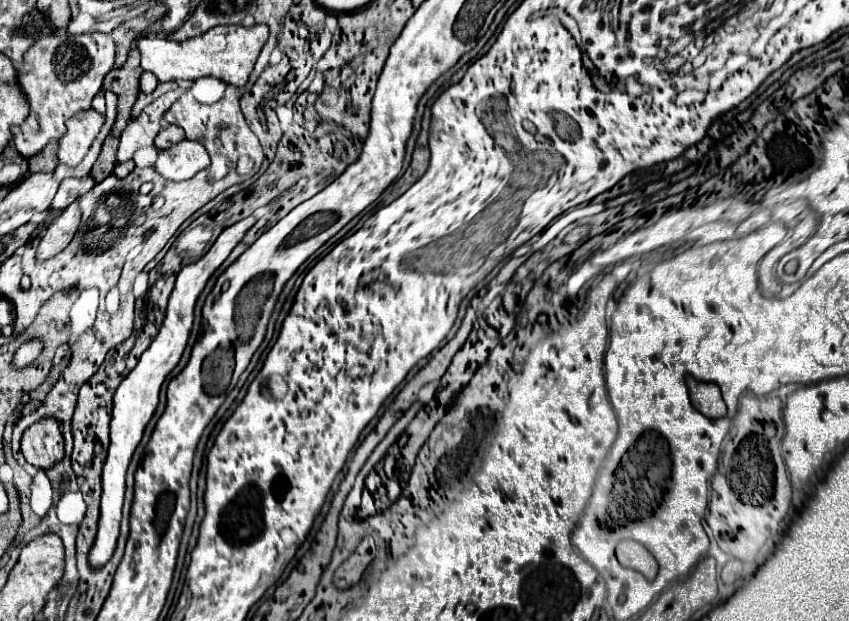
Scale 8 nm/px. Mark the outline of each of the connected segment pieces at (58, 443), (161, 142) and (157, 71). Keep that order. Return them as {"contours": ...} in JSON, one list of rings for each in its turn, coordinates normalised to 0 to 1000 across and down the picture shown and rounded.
{"contours":[[[[47,676],[26,702],[28,738],[42,754],[59,754],[75,738],[75,705],[66,676]]],[[[193,203],[193,206],[188,209],[188,216],[184,219],[181,232],[184,232],[184,238],[193,242],[193,238],[200,238],[200,235],[214,229],[217,222],[219,222],[219,219],[217,219],[217,209],[214,209],[212,203]]],[[[302,39],[297,45],[287,45],[287,42],[254,42],[250,48],[245,48],[238,58],[231,61],[221,61],[217,68],[205,68],[205,64],[193,64],[191,58],[167,58],[160,64],[160,77],[167,90],[167,113],[170,116],[179,116],[186,132],[203,132],[203,129],[233,129],[238,122],[250,122],[257,126],[266,135],[273,138],[287,138],[292,132],[292,122],[299,110],[299,100],[311,74],[316,61],[316,42],[311,39]]]]}

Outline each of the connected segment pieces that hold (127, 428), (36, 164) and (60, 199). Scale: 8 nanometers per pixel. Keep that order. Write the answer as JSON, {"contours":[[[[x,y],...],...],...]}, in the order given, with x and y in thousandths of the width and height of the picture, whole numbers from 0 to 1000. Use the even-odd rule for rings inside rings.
{"contours":[[[[292,348],[273,364],[269,364],[250,393],[250,399],[243,406],[243,412],[238,412],[233,422],[226,422],[221,428],[217,428],[210,438],[207,448],[207,461],[200,473],[198,483],[198,499],[196,499],[196,512],[191,519],[191,528],[186,535],[186,541],[181,544],[181,551],[177,554],[177,560],[165,573],[163,589],[144,612],[144,618],[139,622],[137,634],[134,634],[134,663],[132,663],[132,680],[130,680],[130,721],[127,721],[127,734],[122,744],[122,757],[120,757],[120,815],[118,815],[118,844],[115,844],[115,863],[113,873],[106,886],[106,908],[111,915],[118,915],[120,908],[125,908],[137,882],[137,866],[141,857],[141,834],[144,834],[144,808],[146,808],[146,773],[148,773],[148,754],[151,744],[160,725],[160,718],[167,709],[170,689],[177,680],[184,654],[186,654],[186,634],[188,634],[188,622],[193,615],[193,609],[205,596],[205,589],[210,586],[224,531],[226,531],[226,512],[229,512],[229,490],[236,477],[236,470],[240,467],[245,448],[252,441],[252,435],[269,415],[269,409],[276,403],[276,396],[285,386],[285,380],[290,377],[290,370],[302,357],[299,348]]],[[[59,229],[49,245],[40,248],[33,261],[33,280],[42,280],[42,277],[61,277],[66,267],[68,267],[68,251],[66,251],[66,242],[68,242],[68,229]]],[[[106,283],[101,287],[82,287],[82,290],[73,290],[66,319],[61,322],[59,338],[75,338],[78,332],[82,332],[90,319],[94,319],[97,312],[101,312],[106,303],[111,300],[111,290]]]]}

